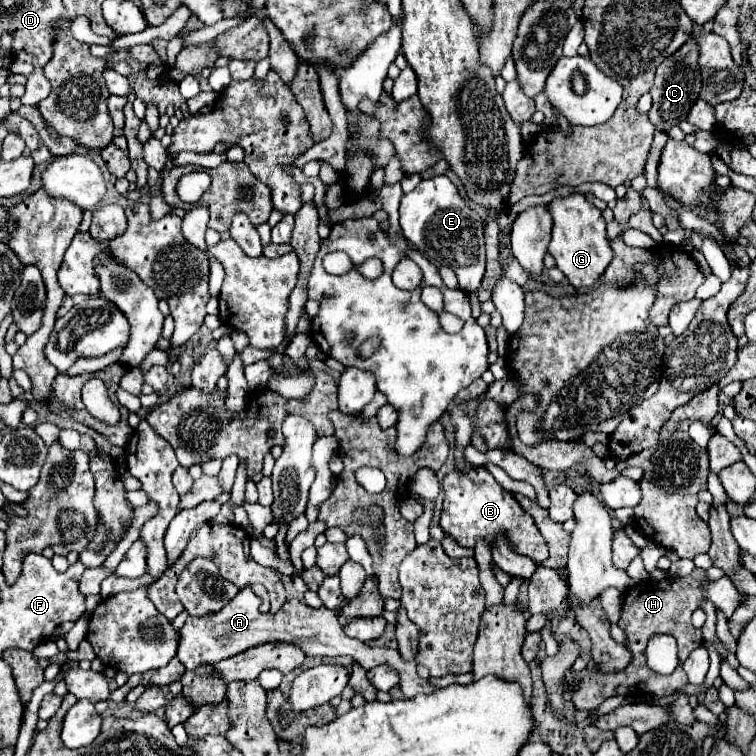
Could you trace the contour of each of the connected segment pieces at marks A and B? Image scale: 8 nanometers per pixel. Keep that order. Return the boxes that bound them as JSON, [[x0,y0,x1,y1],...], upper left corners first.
[[178,588,438,698],[440,466,548,566]]

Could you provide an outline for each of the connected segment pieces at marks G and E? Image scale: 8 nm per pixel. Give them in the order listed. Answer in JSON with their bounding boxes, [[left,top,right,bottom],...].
[[548,192,612,288],[400,174,486,292]]

